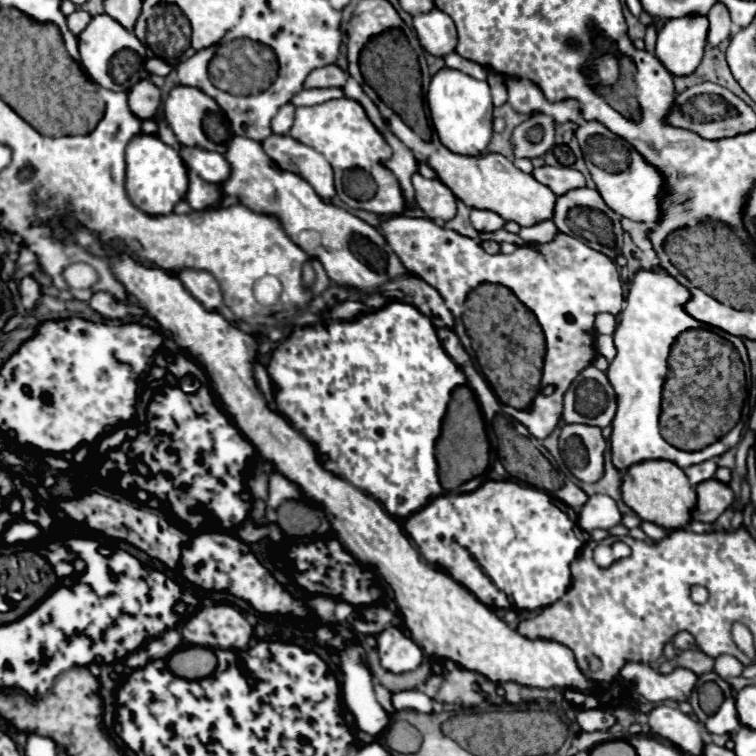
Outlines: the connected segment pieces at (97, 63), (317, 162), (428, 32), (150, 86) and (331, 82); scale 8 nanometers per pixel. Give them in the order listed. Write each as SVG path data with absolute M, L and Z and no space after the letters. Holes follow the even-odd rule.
M96 15L92 17L92 21L88 23L88 27L78 35L80 39L80 57L82 57L82 65L86 69L86 73L92 77L92 81L96 81L100 87L104 89L112 89L112 91L128 91L138 79L140 79L140 63L146 61L146 47L136 39L134 33L126 31L116 19L112 19L110 15ZM128 49L132 55L128 55L128 61L124 57L124 63L120 63L124 67L124 75L122 75L122 85L118 85L112 75L110 75L110 61L112 57L122 51Z
M270 135L266 141L262 141L262 145L266 155L280 169L306 179L314 187L318 197L330 201L336 195L332 167L316 149L302 145L290 135Z
M440 9L414 17L414 29L420 45L434 57L446 57L456 47L454 21Z
M150 79L138 81L138 85L134 85L134 89L130 89L128 93L128 105L132 113L140 119L150 119L156 113L160 101L162 93Z
M326 65L326 67L314 69L304 81L304 89L344 87L344 85L346 85L346 73L338 65Z

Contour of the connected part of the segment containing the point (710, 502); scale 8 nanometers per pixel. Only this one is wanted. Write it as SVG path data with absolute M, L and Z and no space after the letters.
M708 479L696 485L696 495L698 495L698 503L696 503L694 519L704 523L714 523L734 503L732 489L720 483L718 479Z

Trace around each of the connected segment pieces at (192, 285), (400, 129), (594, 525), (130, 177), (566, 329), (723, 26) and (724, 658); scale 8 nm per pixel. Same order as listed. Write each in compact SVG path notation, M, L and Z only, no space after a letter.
M182 269L176 277L190 291L190 295L194 299L198 299L208 311L218 311L224 305L220 285L218 285L218 281L210 273Z
M374 90L364 91L378 107L390 130L396 133L396 137L418 157L418 161L428 163L438 173L438 179L446 187L450 187L450 191L458 199L462 199L468 207L494 211L502 219L514 221L520 227L530 227L540 221L552 219L554 205L556 205L558 197L546 185L538 183L532 175L526 175L520 169L516 169L510 159L506 159L504 155L498 155L498 153L486 153L486 155L478 155L478 157L456 155L440 143L436 133L433 134L431 141L424 141L405 123L399 123L399 116L378 97Z
M592 495L580 509L578 509L578 525L582 531L592 529L610 529L614 525L620 525L620 511L612 497L608 495Z
M136 135L126 147L126 193L134 207L148 215L168 215L186 195L188 173L178 151L162 143L156 135Z
M394 217L388 219L386 223L382 223L380 231L384 233L390 249L394 249L394 253L400 257L400 261L408 267L410 273L414 273L416 277L424 279L428 285L432 285L446 301L448 309L454 313L456 317L456 331L464 333L462 329L462 313L464 313L464 301L468 297L468 293L472 289L476 289L482 283L498 283L508 287L538 319L544 337L546 337L546 357L544 357L544 375L542 375L542 387L546 385L554 385L552 393L544 393L540 391L538 397L534 399L532 407L528 409L526 419L522 417L520 411L516 411L520 417L518 421L522 421L530 435L534 435L536 439L546 439L554 427L558 425L560 417L562 417L562 397L566 393L566 389L570 387L570 383L578 377L578 373L588 367L594 357L596 357L596 331L594 331L594 317L596 313L620 313L622 311L622 283L620 283L620 275L616 271L616 265L602 253L590 249L586 243L582 243L576 237L558 233L554 241L544 243L544 245L524 245L518 247L512 255L504 255L504 253L496 253L490 255L480 247L478 239L470 239L464 237L452 229L440 227L430 219L416 219L416 217Z
M716 3L714 9L708 13L708 35L706 41L710 47L718 47L722 41L726 41L732 33L732 21L728 15L728 9L722 3Z
M721 655L716 658L713 667L713 670L723 679L739 676L743 669L744 666L730 655Z

